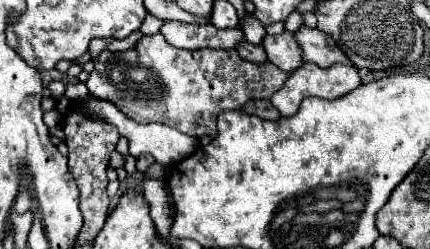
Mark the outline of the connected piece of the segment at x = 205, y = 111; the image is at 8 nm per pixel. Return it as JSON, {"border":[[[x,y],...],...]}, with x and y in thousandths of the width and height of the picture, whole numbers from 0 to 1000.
{"border":[[[356,137],[356,145],[333,145],[319,169],[319,185],[295,209],[235,209],[235,225],[221,241],[221,281],[207,297],[207,321],[198,337],[221,394],[272,418],[281,450],[300,458],[323,498],[374,490],[449,554],[467,554],[467,546],[500,554],[505,466],[514,450],[560,442],[560,426],[574,402],[626,402],[663,337],[667,305],[672,305],[667,289],[653,289],[635,257],[598,265],[588,249],[574,249],[547,201],[472,193],[472,201],[440,209],[398,185],[374,137]]]}

